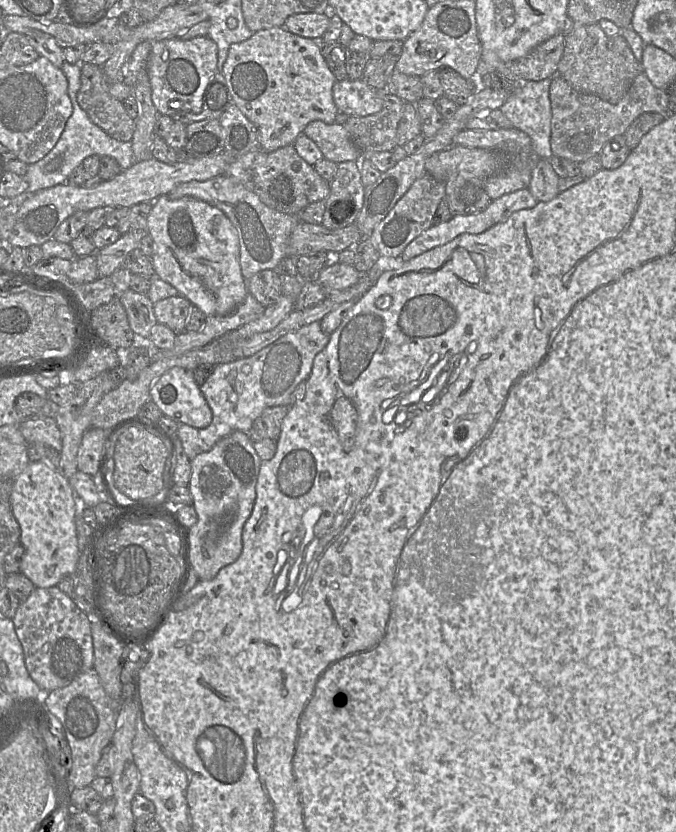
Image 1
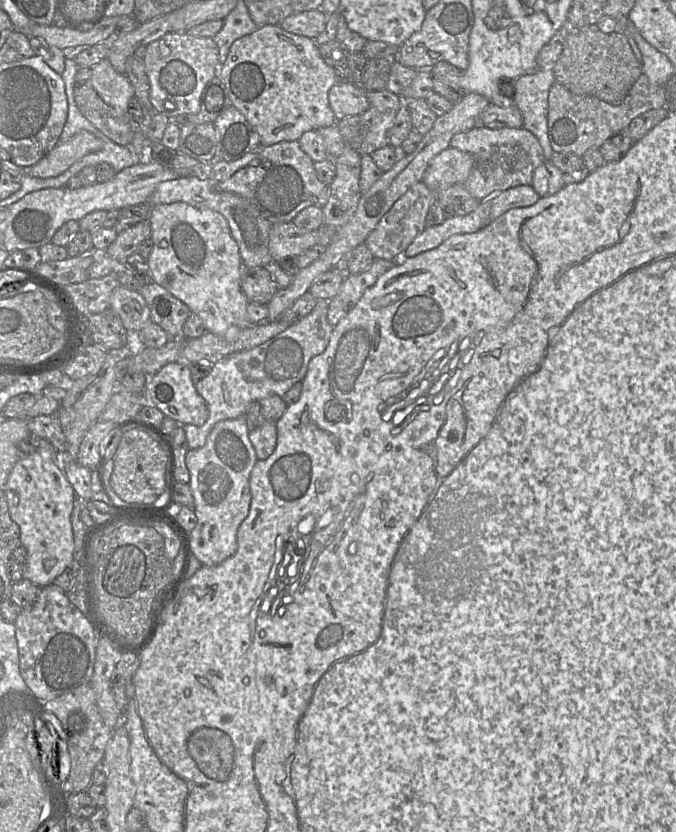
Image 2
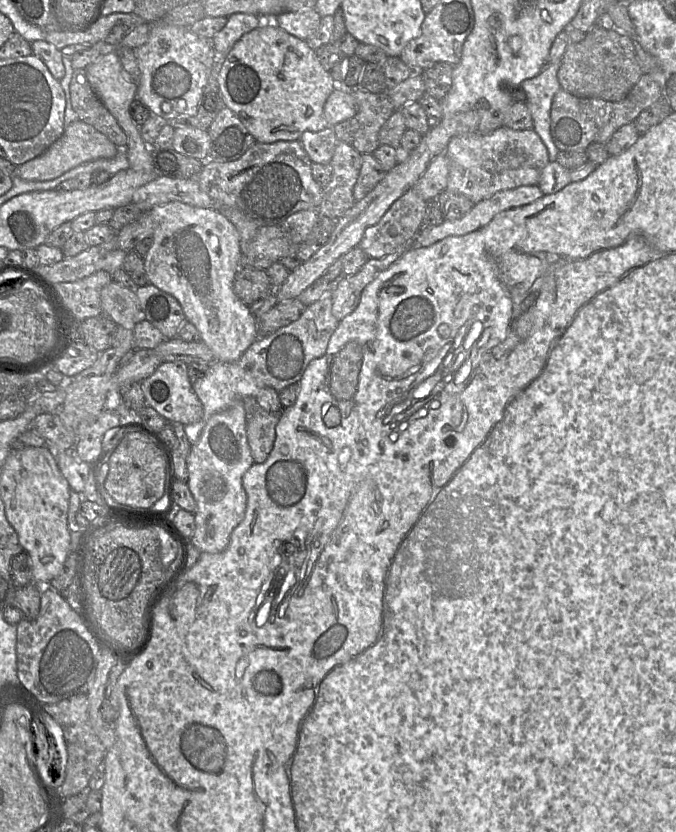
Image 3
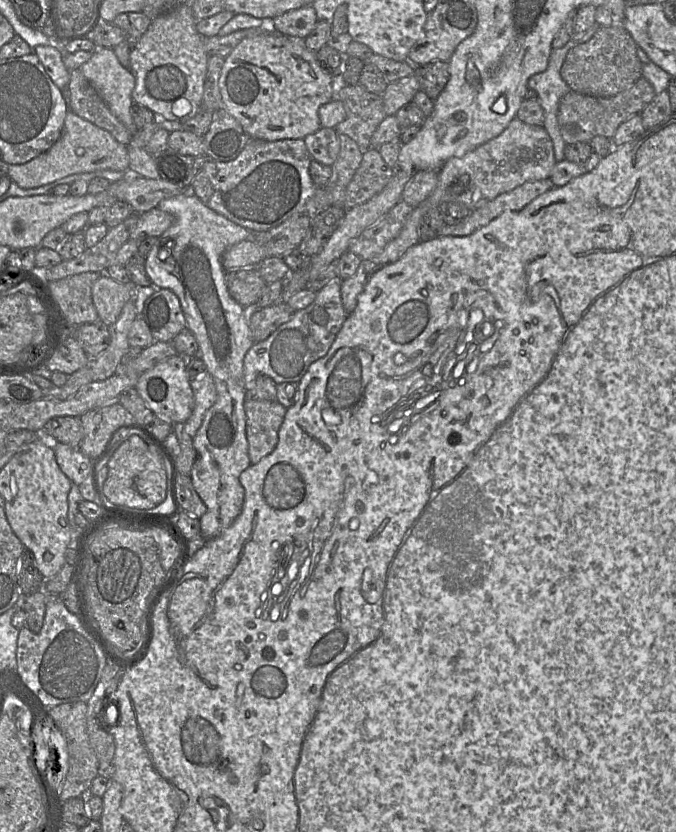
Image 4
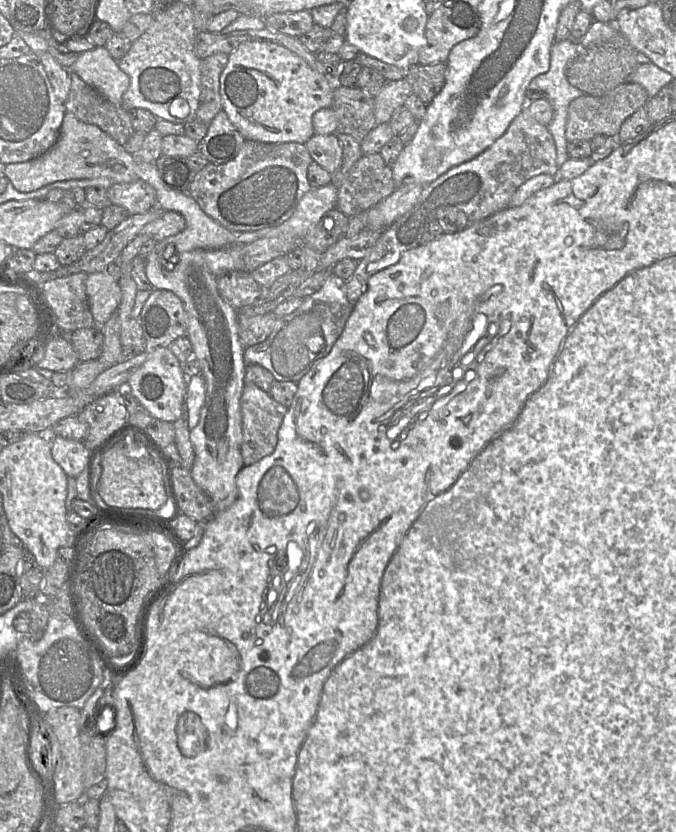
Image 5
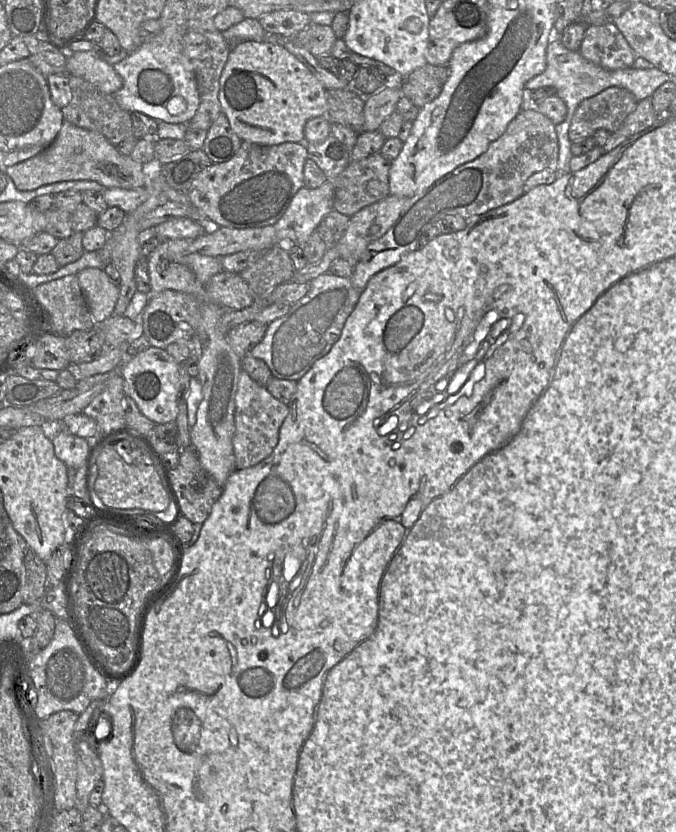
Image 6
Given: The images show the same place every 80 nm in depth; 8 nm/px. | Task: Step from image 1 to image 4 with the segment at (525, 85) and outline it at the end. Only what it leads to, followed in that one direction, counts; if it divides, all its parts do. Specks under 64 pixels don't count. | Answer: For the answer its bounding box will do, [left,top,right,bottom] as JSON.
[527,39,578,161]

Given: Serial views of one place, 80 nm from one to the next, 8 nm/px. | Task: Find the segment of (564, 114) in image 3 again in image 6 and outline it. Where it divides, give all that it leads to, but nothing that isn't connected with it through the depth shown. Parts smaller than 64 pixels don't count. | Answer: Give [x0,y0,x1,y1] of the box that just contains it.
[569,86,638,142]

